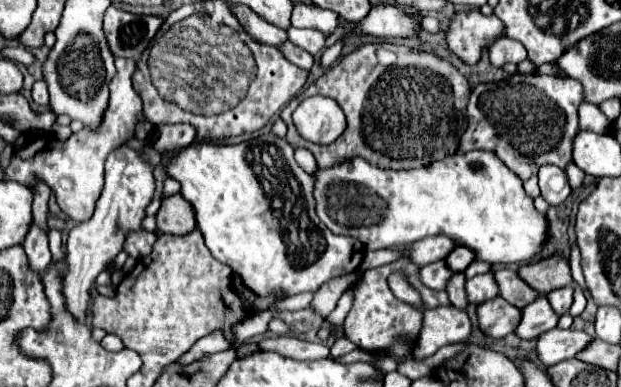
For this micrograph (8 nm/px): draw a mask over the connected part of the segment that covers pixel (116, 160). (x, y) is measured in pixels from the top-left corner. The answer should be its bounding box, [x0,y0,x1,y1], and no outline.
[63,145,155,323]

